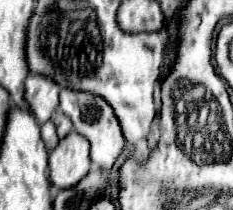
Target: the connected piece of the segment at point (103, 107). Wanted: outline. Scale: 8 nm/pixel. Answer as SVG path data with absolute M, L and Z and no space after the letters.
M64 89L62 95L60 95L60 109L72 119L74 129L90 141L90 145L92 145L92 149L90 149L92 163L96 167L106 169L106 171L112 169L112 165L116 163L118 155L122 153L126 141L124 141L118 117L114 115L114 109L106 103L106 99L102 99L98 95L92 95L92 93L84 93L84 91Z

